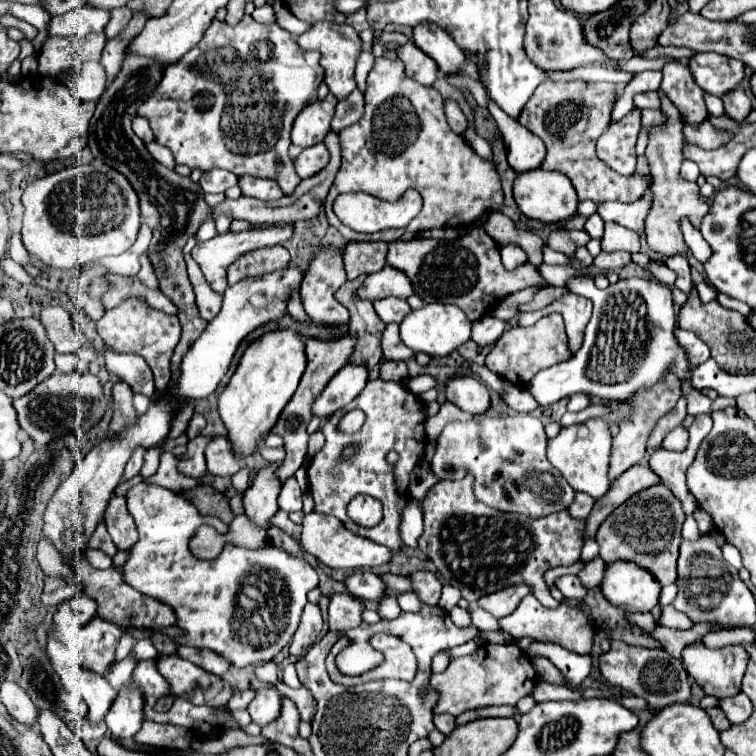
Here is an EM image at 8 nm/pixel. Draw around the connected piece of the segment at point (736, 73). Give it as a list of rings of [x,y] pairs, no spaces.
[[[697,53],[689,61],[689,69],[693,73],[695,83],[711,95],[721,97],[723,93],[735,89],[743,75],[745,65],[737,63],[737,59],[729,59],[717,53]]]

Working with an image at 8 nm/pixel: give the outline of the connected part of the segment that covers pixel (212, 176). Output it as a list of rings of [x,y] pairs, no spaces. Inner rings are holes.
[[[213,169],[213,171],[205,171],[199,179],[201,187],[205,193],[223,193],[227,187],[237,185],[237,175],[233,175],[231,171],[225,169]]]

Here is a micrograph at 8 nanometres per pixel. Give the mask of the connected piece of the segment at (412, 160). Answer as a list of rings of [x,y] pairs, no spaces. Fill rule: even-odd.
[[[383,57],[375,59],[375,65],[367,77],[365,113],[357,123],[339,131],[339,141],[341,141],[343,161],[341,161],[341,171],[337,171],[337,179],[333,181],[333,187],[329,189],[329,195],[325,199],[325,213],[327,213],[329,225],[335,227],[343,235],[345,241],[385,241],[385,243],[389,243],[389,241],[401,239],[401,235],[407,231],[417,233],[423,229],[443,229],[443,227],[451,227],[451,229],[459,227],[461,229],[461,227],[473,225],[485,213],[503,209],[505,197],[501,191],[501,177],[495,169],[495,163],[479,157],[461,135],[451,131],[451,127],[445,121],[441,93],[435,91],[433,87],[423,87],[417,81],[413,81],[411,77],[407,77],[403,63],[399,59],[397,61],[389,61]],[[407,189],[415,189],[421,193],[423,209],[405,227],[405,231],[403,229],[385,229],[385,231],[377,231],[377,233],[355,233],[349,227],[345,227],[339,219],[335,219],[335,213],[331,209],[335,195],[341,195],[345,191],[363,191],[363,193],[369,193],[369,195],[381,197],[381,199],[399,199]]]

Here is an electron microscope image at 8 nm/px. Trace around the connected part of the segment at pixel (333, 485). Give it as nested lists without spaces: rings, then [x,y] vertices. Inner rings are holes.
[[[369,379],[361,395],[357,395],[357,399],[353,399],[343,409],[335,411],[321,427],[325,435],[325,447],[311,459],[311,465],[307,469],[309,491],[315,499],[315,511],[325,513],[325,515],[335,515],[337,519],[345,523],[349,531],[361,537],[369,537],[375,543],[387,545],[389,549],[397,553],[401,549],[397,527],[399,527],[401,511],[409,503],[409,491],[407,491],[409,471],[423,457],[423,451],[425,451],[425,425],[423,423],[425,423],[423,403],[403,383]],[[353,409],[361,409],[365,413],[365,423],[357,433],[347,435],[339,431],[339,421],[347,411],[353,411]],[[347,443],[359,443],[359,451],[353,459],[339,463],[339,455]],[[387,451],[399,453],[399,461],[395,465],[389,465],[385,461]],[[359,493],[371,495],[383,503],[383,521],[377,527],[367,529],[349,519],[347,505]]]

